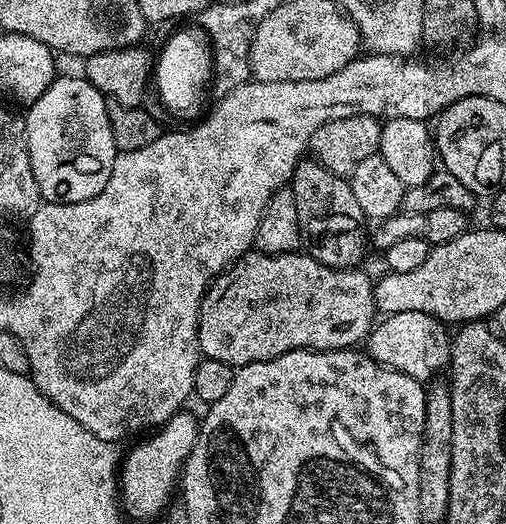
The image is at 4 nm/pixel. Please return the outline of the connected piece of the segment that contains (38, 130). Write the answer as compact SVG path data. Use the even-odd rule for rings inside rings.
M56 77L25 112L27 151L38 194L48 203L88 201L108 185L119 149L108 121L107 98L84 77Z

